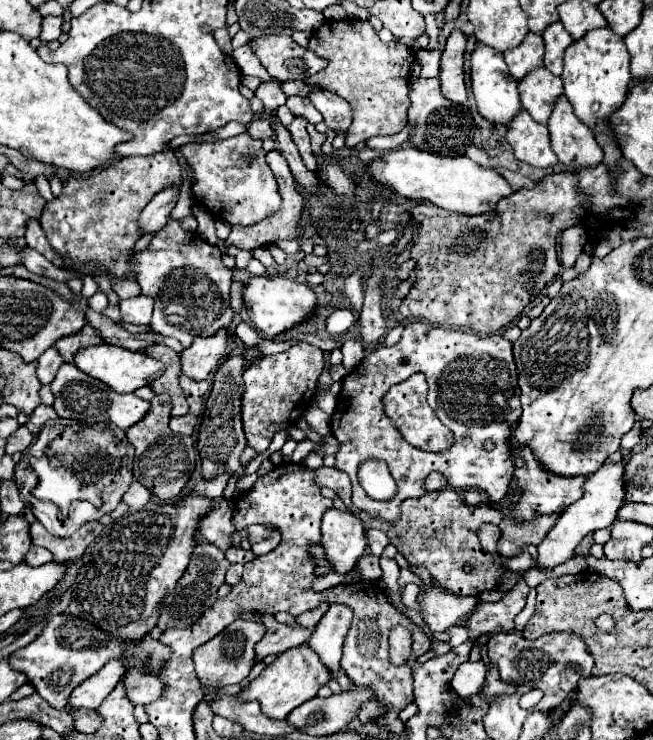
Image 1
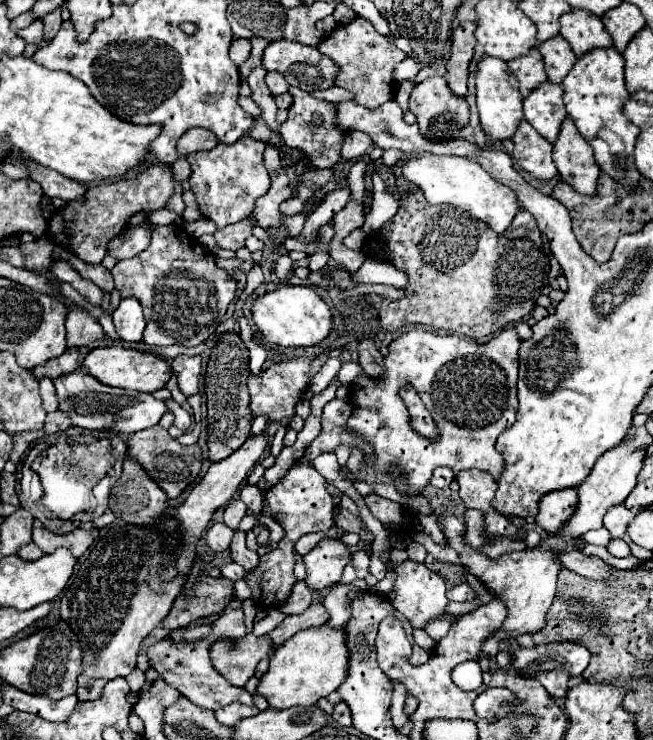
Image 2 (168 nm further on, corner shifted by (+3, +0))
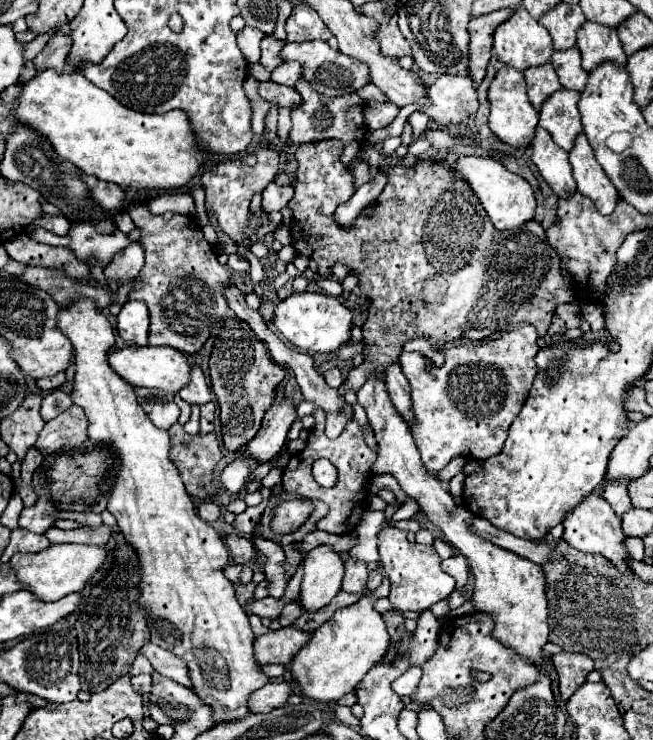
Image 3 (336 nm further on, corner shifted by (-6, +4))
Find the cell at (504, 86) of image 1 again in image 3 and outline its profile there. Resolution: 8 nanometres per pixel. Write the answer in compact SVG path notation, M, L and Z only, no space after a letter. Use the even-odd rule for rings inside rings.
M504 66L498 70L496 78L492 80L492 86L488 90L488 100L490 100L490 130L508 146L520 148L520 146L530 146L532 138L538 128L538 112L534 106L530 106L530 100L526 96L526 82L524 74L520 70L514 70L510 66Z

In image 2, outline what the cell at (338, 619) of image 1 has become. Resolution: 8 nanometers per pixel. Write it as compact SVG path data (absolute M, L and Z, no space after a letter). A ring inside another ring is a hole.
M355 580L351 584L337 584L331 590L331 594L323 600L323 606L329 612L327 626L335 628L335 630L343 630L345 622L351 618L351 614L349 614L349 602L359 592L365 592L365 590L367 590L365 580Z

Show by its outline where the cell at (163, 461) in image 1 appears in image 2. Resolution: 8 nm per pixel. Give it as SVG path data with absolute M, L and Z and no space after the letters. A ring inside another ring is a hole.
M159 424L151 426L147 430L139 430L135 434L129 434L127 436L127 448L129 448L129 458L139 462L139 466L167 494L167 498L177 498L199 476L199 470L201 470L201 448L197 444L181 446Z

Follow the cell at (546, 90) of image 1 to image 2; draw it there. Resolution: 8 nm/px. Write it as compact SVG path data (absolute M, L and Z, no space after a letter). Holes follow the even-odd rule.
M543 82L523 100L525 120L549 142L555 142L559 126L567 116L563 104L563 86L553 82Z

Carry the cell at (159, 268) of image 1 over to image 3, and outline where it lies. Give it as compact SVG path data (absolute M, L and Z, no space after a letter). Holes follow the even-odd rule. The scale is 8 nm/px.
M146 204L128 206L126 212L130 214L136 228L140 230L140 244L144 246L144 254L146 254L142 274L138 274L138 278L142 278L142 286L130 292L130 300L142 300L150 310L148 344L150 346L172 346L186 354L198 352L208 340L212 326L220 322L228 310L226 298L222 298L222 286L232 284L228 270L218 264L214 248L204 240L202 228L192 216L188 218L182 214L174 214L174 212L154 216L150 214Z

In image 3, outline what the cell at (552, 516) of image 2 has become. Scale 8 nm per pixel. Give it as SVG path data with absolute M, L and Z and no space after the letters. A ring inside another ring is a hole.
M590 494L580 506L576 506L568 516L566 520L562 522L564 524L564 540L580 550L580 552L592 552L592 554L602 554L604 558L608 558L622 574L630 572L630 566L628 566L628 550L624 546L624 540L628 538L622 528L620 528L620 518L614 514L614 510L610 508L610 504L596 496L596 494Z

